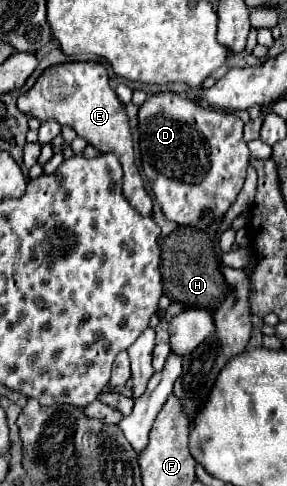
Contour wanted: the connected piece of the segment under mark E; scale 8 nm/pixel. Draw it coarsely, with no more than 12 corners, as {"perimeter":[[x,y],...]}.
{"perimeter":[[102,63],[48,67],[18,109],[68,125],[124,169],[122,195],[152,199],[128,117]]}

